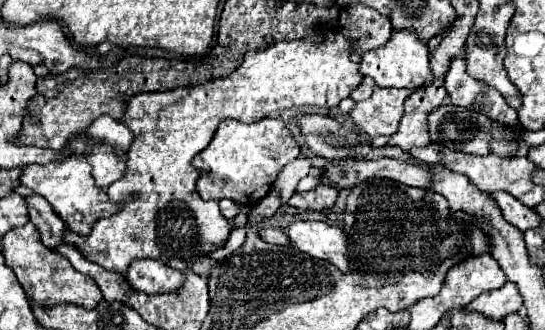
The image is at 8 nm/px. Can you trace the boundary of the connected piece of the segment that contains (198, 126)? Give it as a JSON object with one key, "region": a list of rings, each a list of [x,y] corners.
{"region":[[[327,32],[303,40],[279,42],[261,52],[247,52],[239,68],[225,78],[217,78],[199,86],[175,88],[167,92],[147,92],[129,98],[123,122],[133,132],[133,146],[129,148],[127,170],[123,178],[107,188],[109,200],[119,202],[121,212],[95,222],[95,226],[85,238],[81,234],[73,234],[71,230],[67,230],[65,244],[75,246],[89,262],[95,262],[111,272],[125,274],[135,258],[153,258],[181,272],[193,270],[203,278],[209,276],[211,268],[217,264],[209,258],[209,252],[217,250],[221,242],[227,240],[231,224],[221,216],[217,202],[205,202],[195,192],[199,170],[193,168],[191,160],[195,158],[195,154],[205,150],[221,120],[231,118],[251,124],[267,116],[273,116],[285,108],[301,108],[301,106],[333,108],[343,98],[349,98],[349,94],[363,80],[363,76],[357,70],[357,64],[349,60],[349,54],[351,54],[349,38],[341,36],[339,32]]]}

